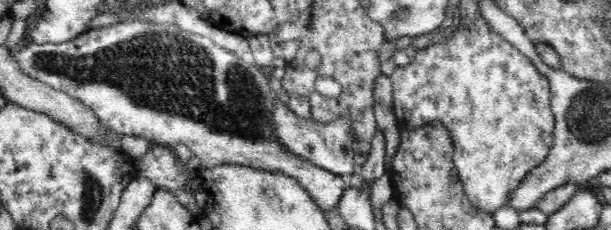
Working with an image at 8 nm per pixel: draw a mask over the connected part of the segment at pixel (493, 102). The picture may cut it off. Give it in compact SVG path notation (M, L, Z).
M477 16L470 25L460 23L453 36L444 42L417 49L413 62L398 67L389 77L399 126L419 129L437 119L449 129L454 140L453 164L457 167L463 191L481 211L492 213L510 206L511 190L515 190L535 166L545 162L555 142L549 77L545 77L519 49L495 33L483 17Z

